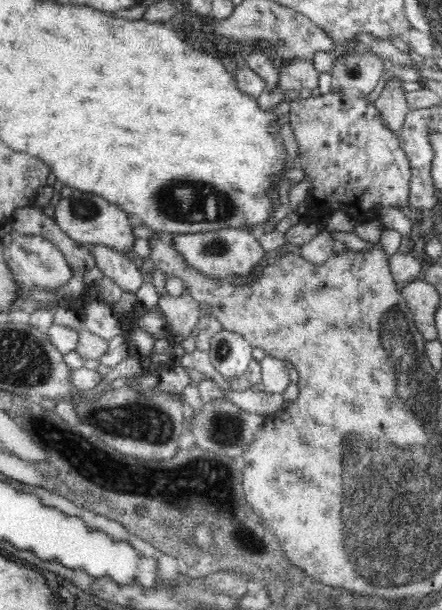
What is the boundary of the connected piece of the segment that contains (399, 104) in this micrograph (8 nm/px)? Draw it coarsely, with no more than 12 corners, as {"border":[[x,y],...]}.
{"border":[[391,78],[373,102],[397,134],[406,114],[402,82]]}

